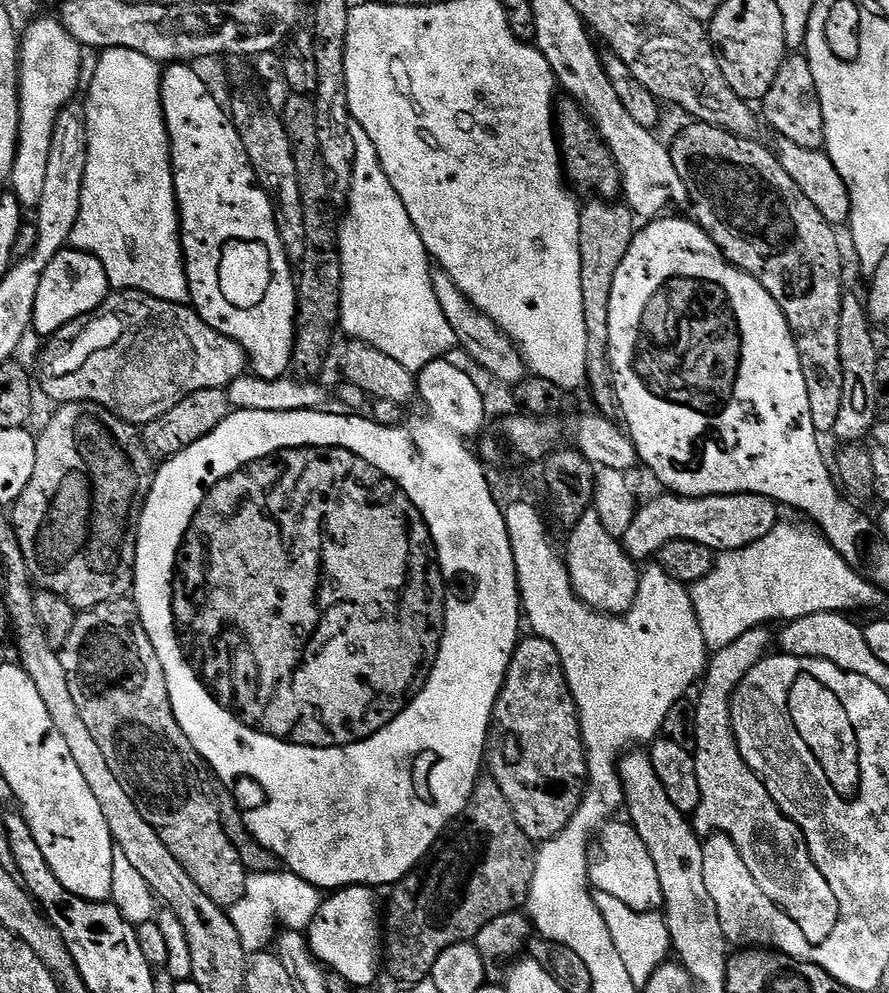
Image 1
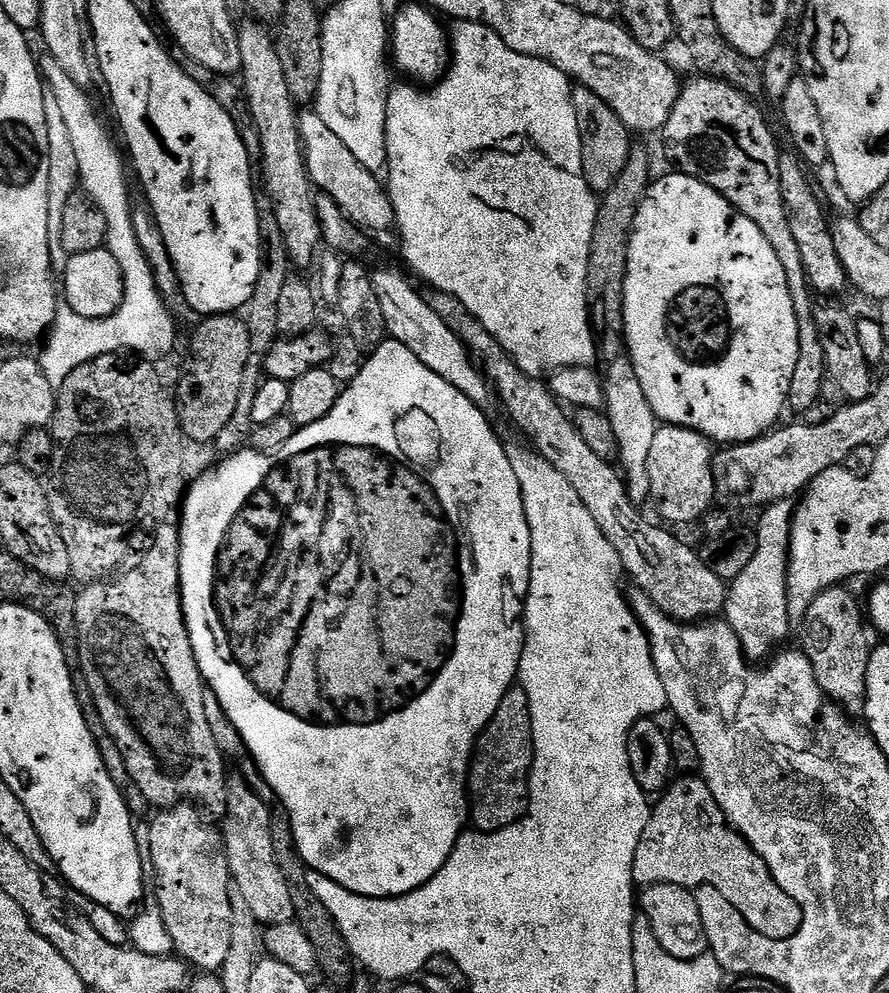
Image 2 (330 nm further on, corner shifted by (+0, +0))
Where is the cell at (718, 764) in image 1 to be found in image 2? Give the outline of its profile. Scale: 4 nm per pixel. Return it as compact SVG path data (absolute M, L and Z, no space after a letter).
M696 774L681 775L657 800L646 830L642 830L638 850L634 850L633 885L669 884L689 890L713 887L753 930L766 935L768 880L772 875L764 859L728 823L706 781Z

